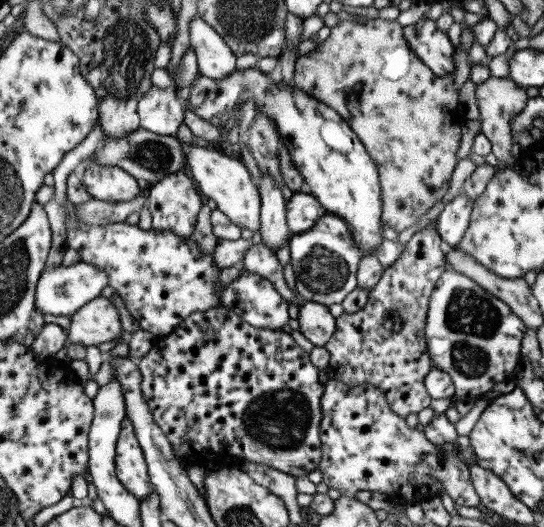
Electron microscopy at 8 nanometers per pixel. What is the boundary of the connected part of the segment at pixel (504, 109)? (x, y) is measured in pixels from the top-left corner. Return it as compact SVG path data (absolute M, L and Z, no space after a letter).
M489 77L482 84L474 86L474 90L474 98L479 112L480 132L491 142L492 156L495 156L497 160L501 160L506 168L512 167L514 160L510 157L511 141L508 120L524 108L528 97L526 97L524 89L507 78Z

